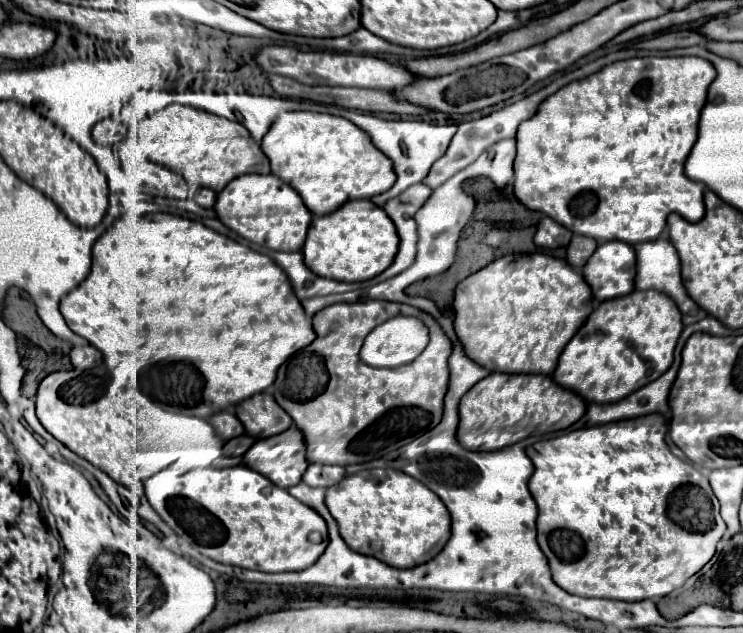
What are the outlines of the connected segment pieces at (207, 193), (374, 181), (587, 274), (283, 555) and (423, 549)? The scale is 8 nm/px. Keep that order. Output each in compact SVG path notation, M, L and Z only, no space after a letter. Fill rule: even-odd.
M200 188L200 190L196 190L194 200L196 200L202 208L212 208L214 202L216 202L216 192L212 192L212 190L208 190L208 188Z
M284 112L284 116L280 116L280 120L276 120L276 124L272 124L272 128L266 132L262 140L262 152L270 160L272 174L288 182L302 196L306 208L318 214L332 212L344 202L354 198L372 198L376 194L382 194L396 180L390 160L374 148L368 136L360 128L356 128L352 122L332 114Z
M612 240L604 242L592 254L584 268L584 280L592 288L596 300L610 300L616 296L626 296L634 290L636 274L636 254L632 246Z
M232 466L232 468L196 468L182 476L172 476L172 470L160 470L158 474L150 476L144 482L146 498L152 508L160 514L160 518L194 550L200 554L230 566L240 566L248 570L260 572L288 572L288 570L304 570L312 566L328 544L326 522L318 512L290 496L286 490L274 486L262 474L246 468L246 466ZM310 532L320 532L322 542L312 544L308 540Z
M392 468L362 470L358 474L346 476L340 484L334 484L332 488L326 490L326 506L332 518L338 522L340 536L348 544L348 548L378 558L386 564L406 562L406 566L394 566L394 568L414 568L432 560L450 538L450 512L446 510L444 502L424 484L416 482L412 476L396 472Z

